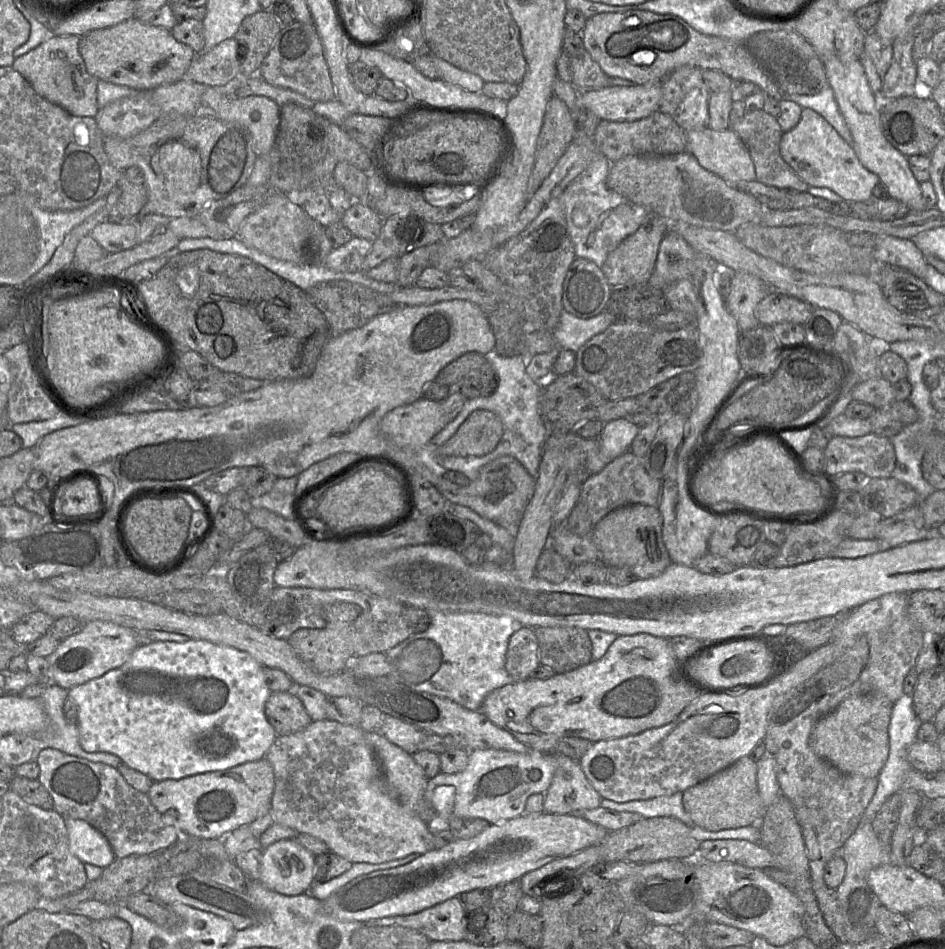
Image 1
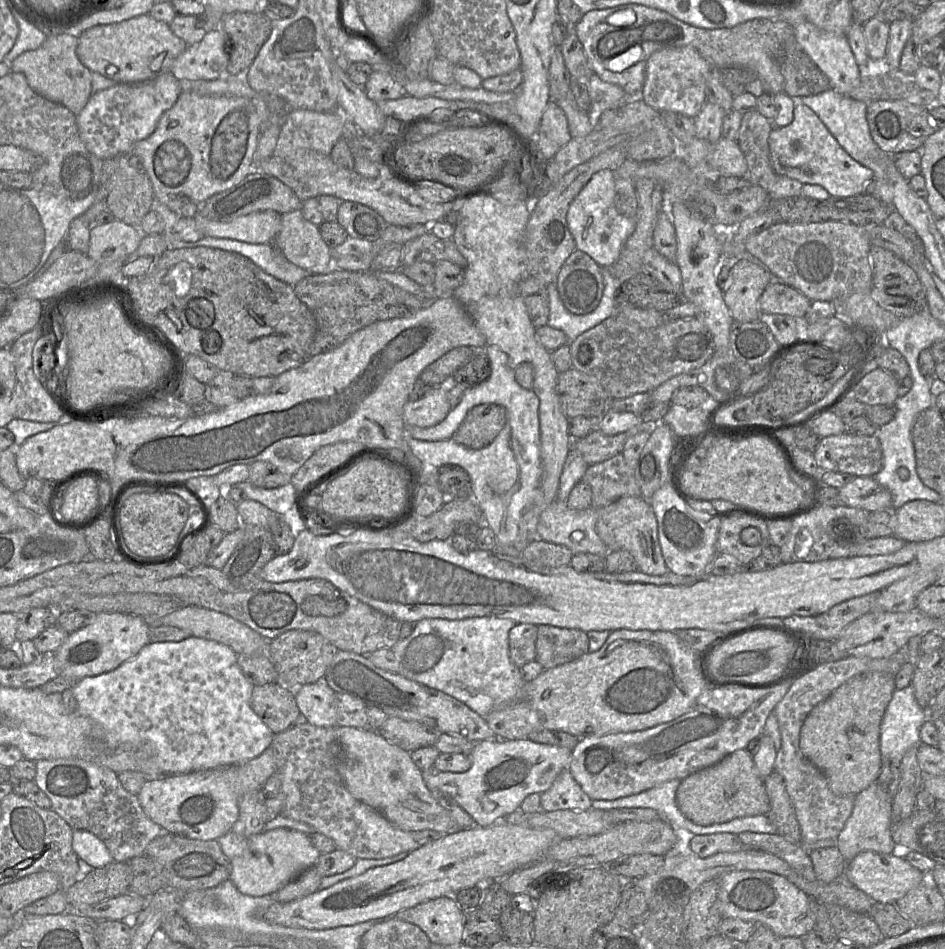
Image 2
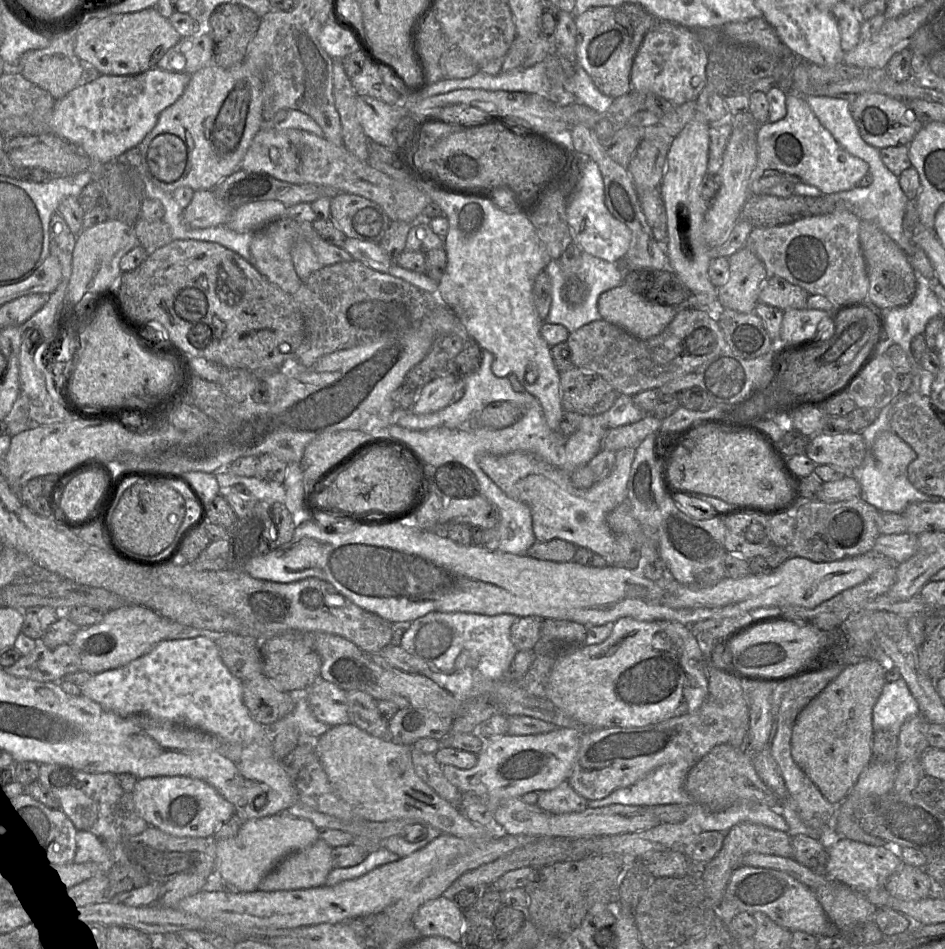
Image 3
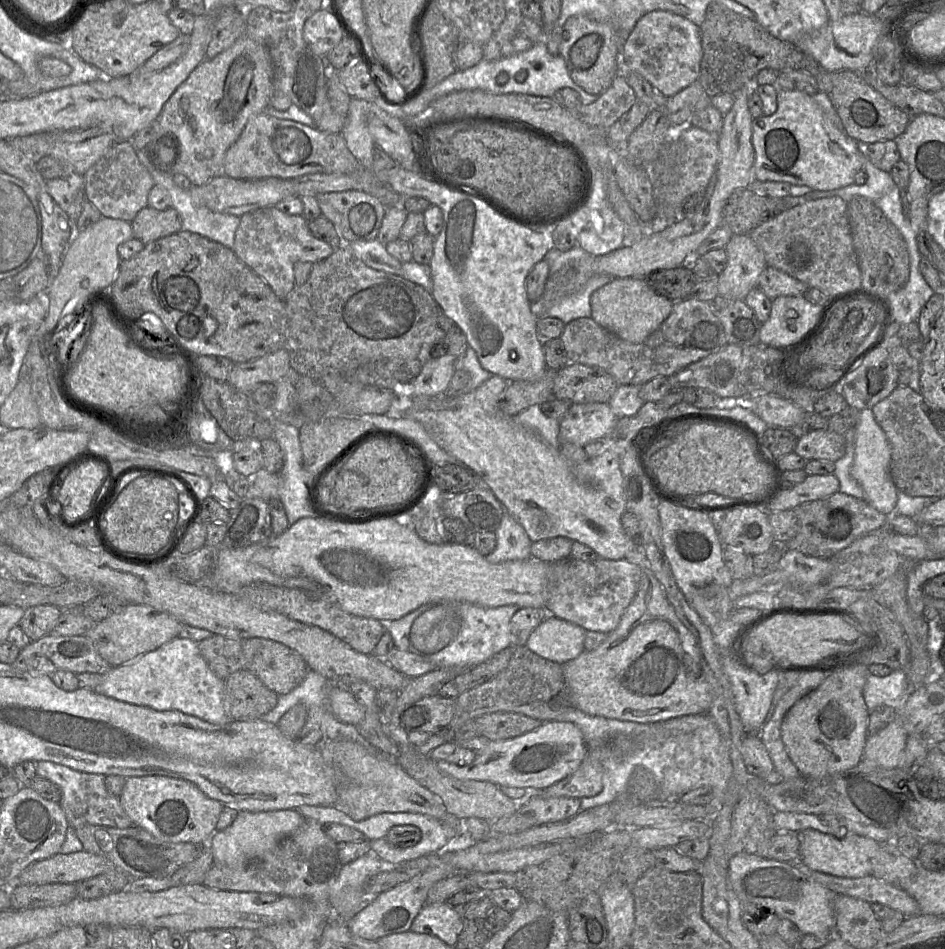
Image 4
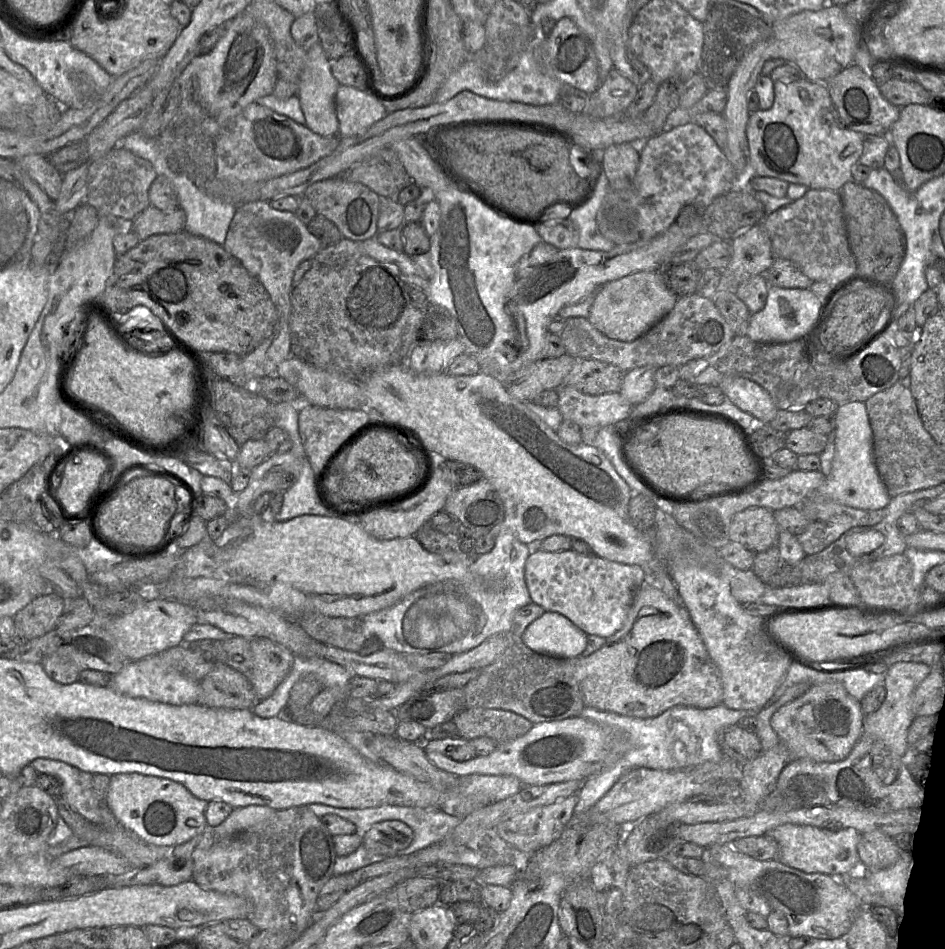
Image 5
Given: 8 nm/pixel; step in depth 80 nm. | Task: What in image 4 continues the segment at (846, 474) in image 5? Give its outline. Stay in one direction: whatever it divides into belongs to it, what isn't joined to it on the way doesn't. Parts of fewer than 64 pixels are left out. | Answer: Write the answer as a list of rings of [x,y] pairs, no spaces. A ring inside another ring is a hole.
[[[871,409],[859,411],[858,422],[853,429],[853,455],[851,474],[862,486],[865,501],[880,512],[893,515],[897,503],[897,488],[890,474],[891,447]]]

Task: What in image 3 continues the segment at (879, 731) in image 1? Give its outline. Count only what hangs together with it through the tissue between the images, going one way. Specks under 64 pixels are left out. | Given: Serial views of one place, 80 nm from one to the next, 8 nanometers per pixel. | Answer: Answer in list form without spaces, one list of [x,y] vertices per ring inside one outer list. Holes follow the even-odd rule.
[[[877,660],[846,665],[795,721],[791,755],[831,803],[845,800],[873,759],[873,708],[887,682],[886,671],[887,668]]]

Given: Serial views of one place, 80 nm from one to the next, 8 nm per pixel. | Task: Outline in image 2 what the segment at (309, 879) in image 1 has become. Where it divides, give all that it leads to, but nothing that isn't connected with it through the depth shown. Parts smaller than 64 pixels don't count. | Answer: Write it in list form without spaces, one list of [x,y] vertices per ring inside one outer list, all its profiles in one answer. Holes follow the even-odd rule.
[[[288,828],[261,831],[247,840],[248,848],[241,856],[230,859],[229,875],[229,880],[244,895],[258,897],[279,891],[302,872],[315,866],[321,855],[309,835]]]

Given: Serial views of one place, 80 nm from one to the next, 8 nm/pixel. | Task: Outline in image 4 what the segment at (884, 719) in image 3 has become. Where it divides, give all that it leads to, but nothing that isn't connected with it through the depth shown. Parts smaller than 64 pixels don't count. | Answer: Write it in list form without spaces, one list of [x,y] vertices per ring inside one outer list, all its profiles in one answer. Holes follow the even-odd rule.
[[[894,669],[884,677],[869,674],[863,695],[869,712],[887,706],[900,712],[911,693],[911,684],[904,669]]]

